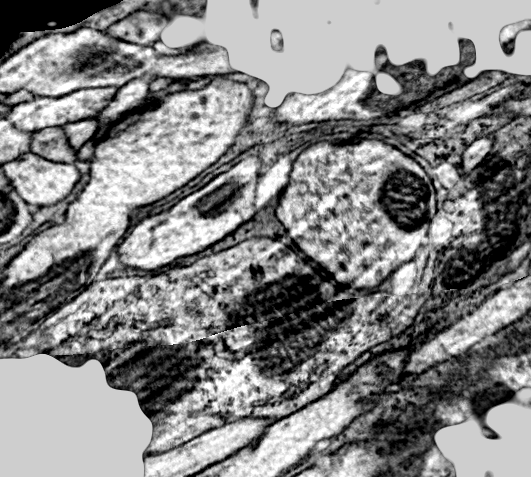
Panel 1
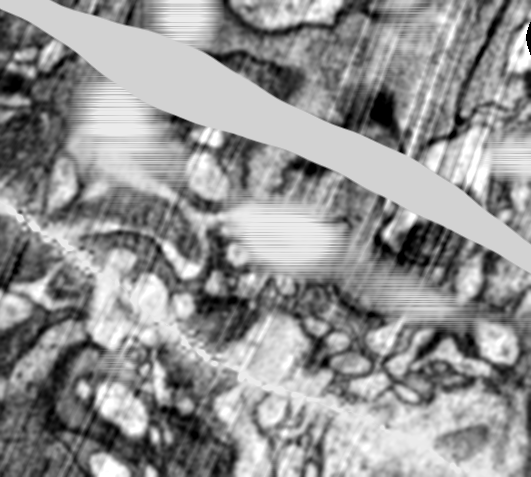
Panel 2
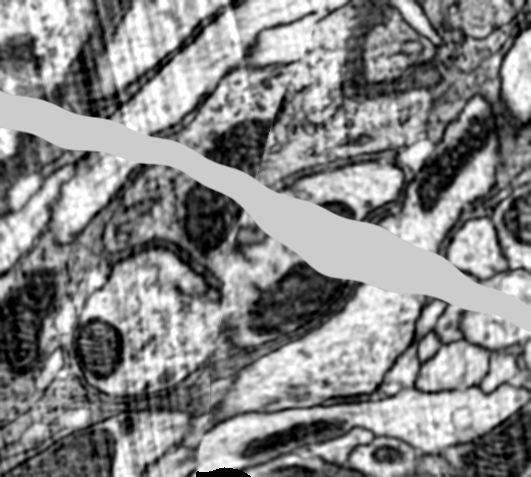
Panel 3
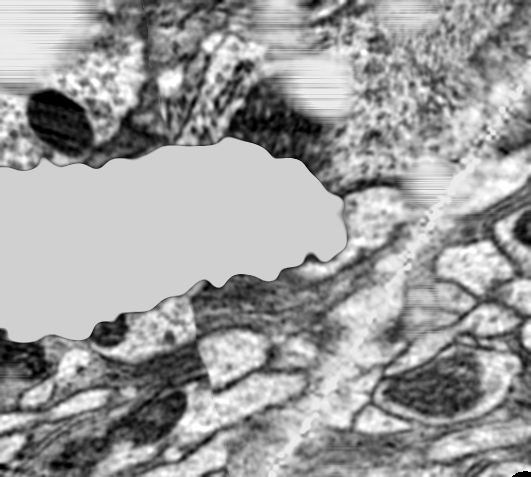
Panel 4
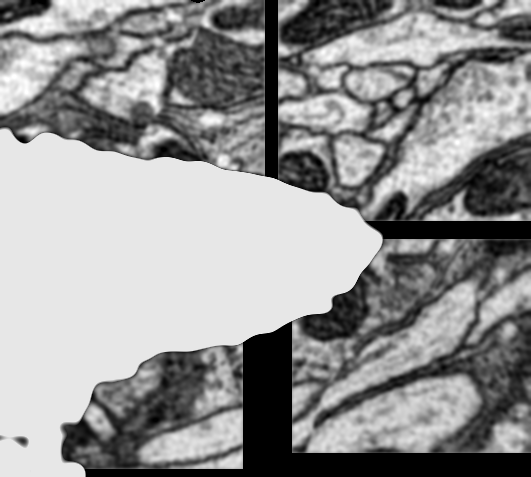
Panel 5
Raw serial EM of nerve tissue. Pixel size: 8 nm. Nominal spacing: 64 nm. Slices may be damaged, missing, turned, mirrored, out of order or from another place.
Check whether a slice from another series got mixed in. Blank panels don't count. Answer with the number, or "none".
2

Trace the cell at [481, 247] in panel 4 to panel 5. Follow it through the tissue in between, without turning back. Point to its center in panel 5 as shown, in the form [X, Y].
[355, 158]

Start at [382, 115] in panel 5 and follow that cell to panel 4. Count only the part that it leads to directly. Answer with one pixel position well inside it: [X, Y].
[454, 299]

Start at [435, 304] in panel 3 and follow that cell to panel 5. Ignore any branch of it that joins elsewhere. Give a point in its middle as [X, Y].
[396, 125]

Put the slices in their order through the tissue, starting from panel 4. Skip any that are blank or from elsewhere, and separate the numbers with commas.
4, 1, 3, 5

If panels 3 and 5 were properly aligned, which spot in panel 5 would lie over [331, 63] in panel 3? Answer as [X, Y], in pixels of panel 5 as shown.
[195, 365]

